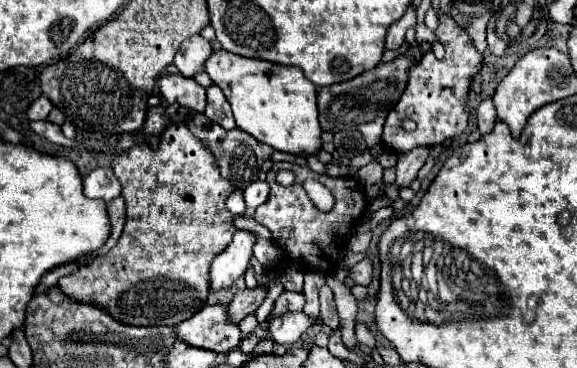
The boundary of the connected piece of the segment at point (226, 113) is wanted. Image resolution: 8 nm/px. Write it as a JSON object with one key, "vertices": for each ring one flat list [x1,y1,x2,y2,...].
{"vertices":[[212,84,206,92,208,92,208,104,206,104,204,114,206,114,212,122,218,122,224,130,236,128,236,122,234,122,232,110,230,110,230,104,228,104,226,96,222,94,222,90,218,90,218,86]]}

